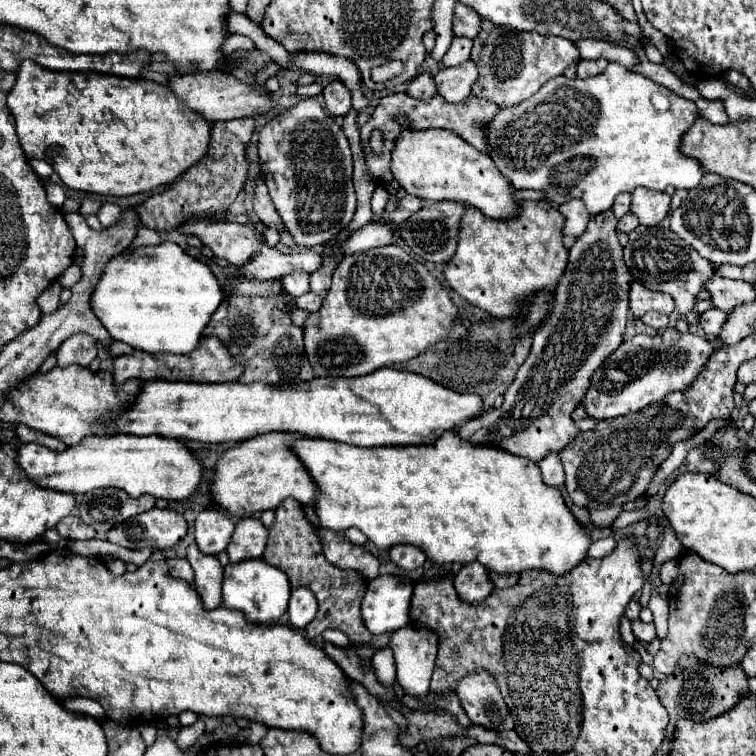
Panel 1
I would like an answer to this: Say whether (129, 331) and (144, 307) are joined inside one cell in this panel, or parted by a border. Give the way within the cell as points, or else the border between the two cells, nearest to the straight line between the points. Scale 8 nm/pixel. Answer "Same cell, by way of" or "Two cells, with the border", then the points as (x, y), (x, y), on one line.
Same cell, by way of (134, 321)

